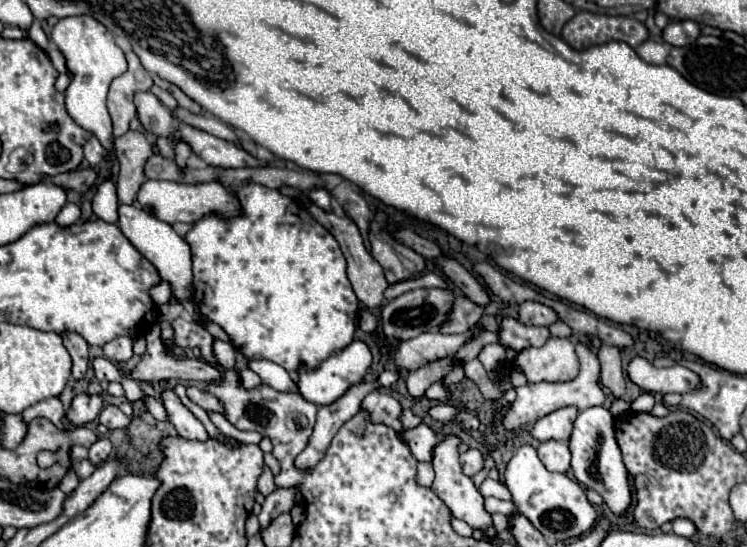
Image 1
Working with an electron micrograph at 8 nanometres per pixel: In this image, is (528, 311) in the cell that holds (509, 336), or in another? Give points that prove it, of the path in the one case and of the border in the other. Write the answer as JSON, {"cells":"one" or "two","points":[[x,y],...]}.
{"cells":"two","points":[[519,319],[519,322],[522,322],[527,326],[549,327]]}

